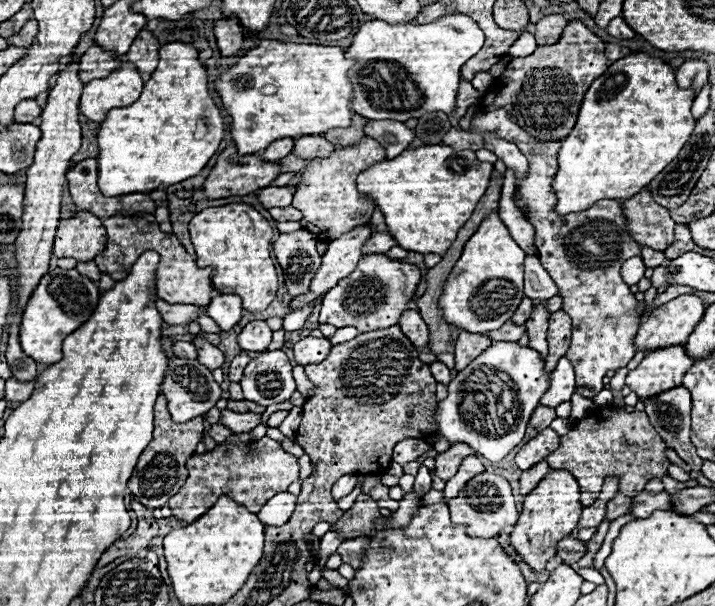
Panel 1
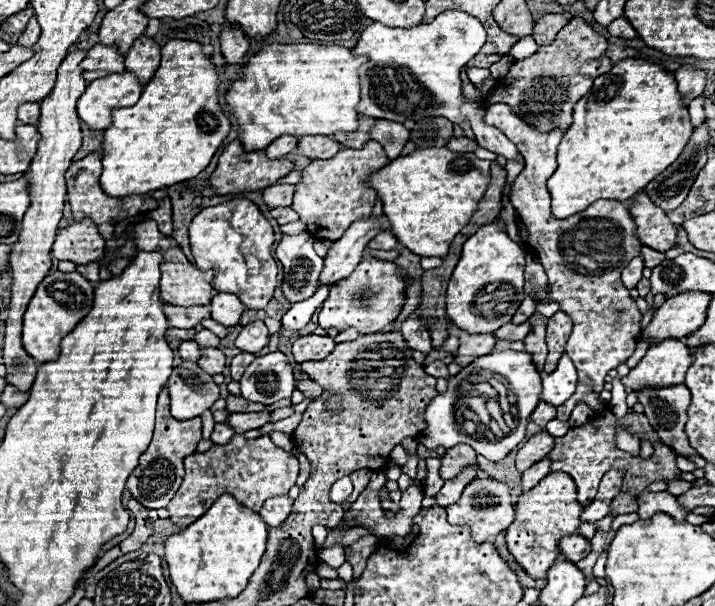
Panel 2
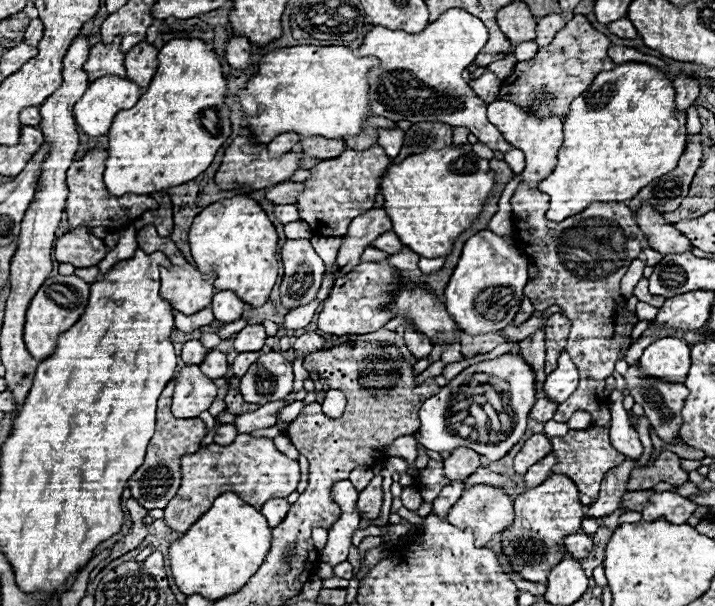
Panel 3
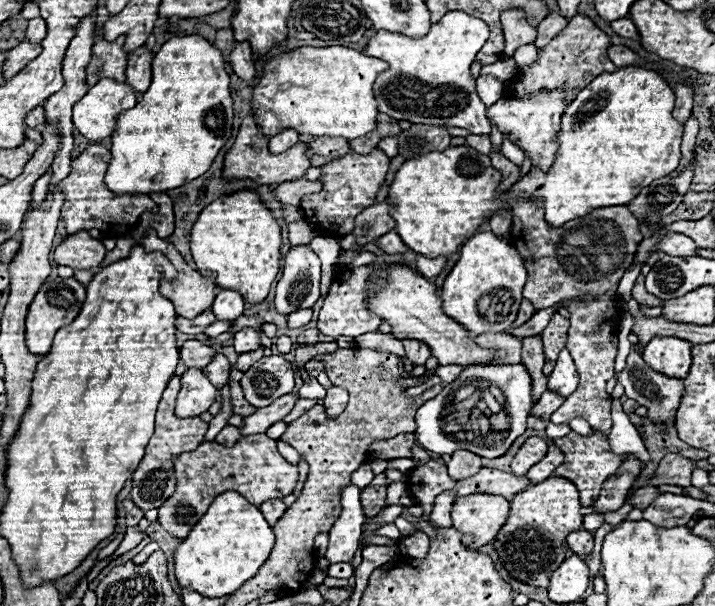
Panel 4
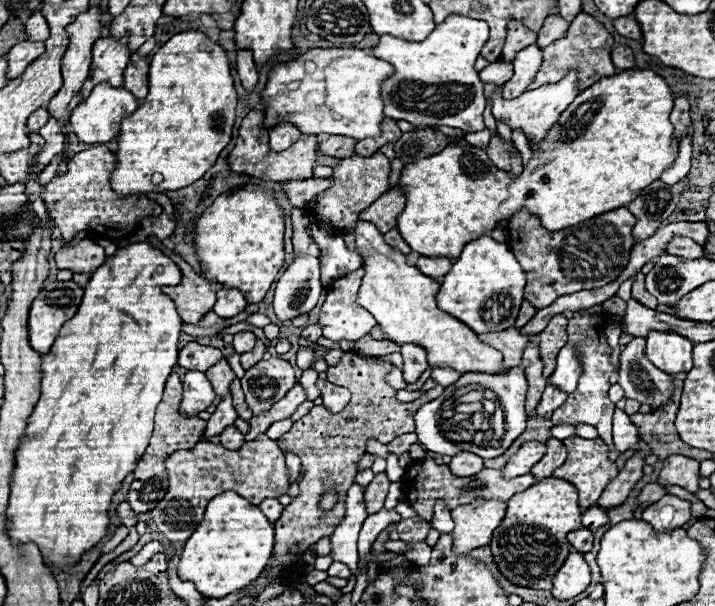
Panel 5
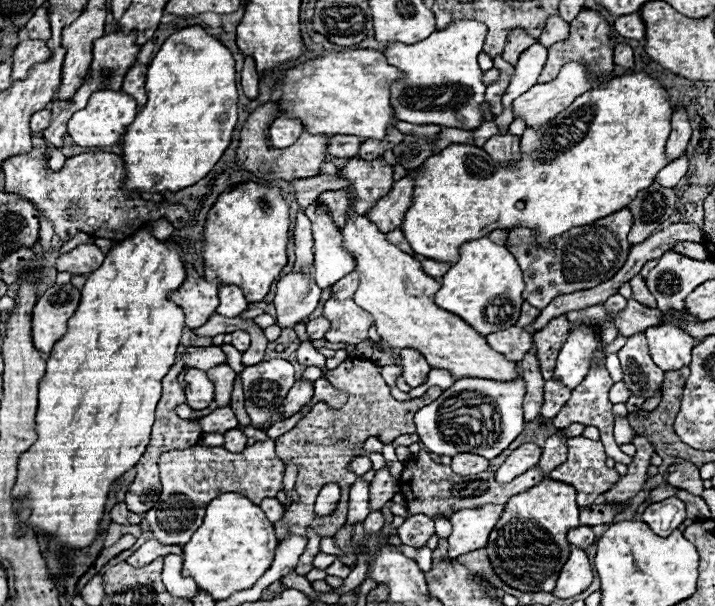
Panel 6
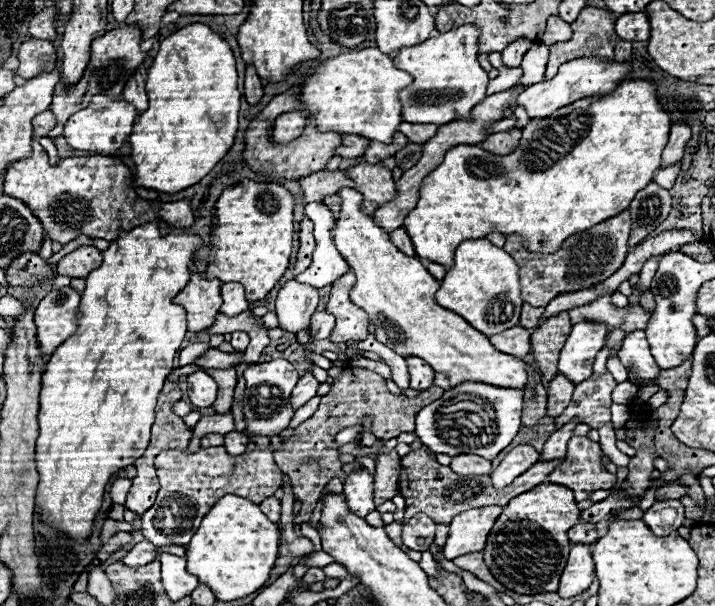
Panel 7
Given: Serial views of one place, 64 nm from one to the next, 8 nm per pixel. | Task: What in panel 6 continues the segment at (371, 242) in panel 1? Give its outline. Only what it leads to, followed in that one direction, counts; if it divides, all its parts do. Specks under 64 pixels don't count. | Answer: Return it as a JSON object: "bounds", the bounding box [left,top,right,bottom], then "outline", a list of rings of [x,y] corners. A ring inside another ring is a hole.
{"bounds":[386,228,414,254],"outline":[[[396,228],[396,230],[388,232],[386,236],[388,236],[388,242],[390,242],[390,244],[394,244],[394,246],[398,246],[402,252],[406,252],[406,254],[414,254],[414,252],[412,252],[412,248],[410,248],[410,244],[408,244],[408,242],[406,242],[406,238],[404,238],[404,232],[402,232],[400,228]]]}

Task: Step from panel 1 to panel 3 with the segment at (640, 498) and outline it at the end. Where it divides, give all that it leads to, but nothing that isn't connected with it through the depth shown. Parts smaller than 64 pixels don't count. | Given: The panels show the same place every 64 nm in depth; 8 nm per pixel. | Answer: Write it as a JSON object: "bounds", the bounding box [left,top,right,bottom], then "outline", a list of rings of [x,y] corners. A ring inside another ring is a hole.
{"bounds":[642,492,698,524],"outline":[[[654,492],[642,510],[642,518],[646,522],[664,518],[670,524],[684,524],[696,508],[698,504],[676,492]]]}

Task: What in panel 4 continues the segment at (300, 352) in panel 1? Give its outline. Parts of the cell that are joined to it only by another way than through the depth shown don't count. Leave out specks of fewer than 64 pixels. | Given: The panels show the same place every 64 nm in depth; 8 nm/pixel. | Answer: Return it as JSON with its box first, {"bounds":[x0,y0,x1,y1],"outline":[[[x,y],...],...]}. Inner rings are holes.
{"bounds":[298,328,318,346],"outline":[[[310,328],[310,330],[304,330],[300,336],[298,336],[298,346],[310,346],[310,344],[318,344],[318,328]]]}

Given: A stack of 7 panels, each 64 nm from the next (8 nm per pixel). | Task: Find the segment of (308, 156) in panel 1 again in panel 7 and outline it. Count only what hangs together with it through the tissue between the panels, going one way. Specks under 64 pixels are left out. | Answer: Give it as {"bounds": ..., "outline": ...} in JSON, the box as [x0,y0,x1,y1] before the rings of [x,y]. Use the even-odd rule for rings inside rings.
{"bounds":[338,134,368,158],"outline":[[[346,134],[342,140],[342,146],[338,146],[338,156],[342,158],[360,158],[364,156],[366,148],[368,148],[368,138],[358,138],[354,134]]]}

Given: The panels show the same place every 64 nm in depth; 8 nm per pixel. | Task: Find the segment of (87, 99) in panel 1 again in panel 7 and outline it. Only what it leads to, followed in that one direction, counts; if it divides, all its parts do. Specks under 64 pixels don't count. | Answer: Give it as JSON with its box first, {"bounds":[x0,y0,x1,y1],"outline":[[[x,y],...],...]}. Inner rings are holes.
{"bounds":[64,96,138,156],"outline":[[[98,96],[94,98],[94,102],[90,102],[88,108],[70,116],[70,120],[64,124],[64,138],[68,146],[74,150],[82,150],[88,154],[100,154],[100,156],[112,156],[124,146],[124,142],[128,142],[136,116],[138,116],[136,110],[124,100],[112,100],[106,96]]]}

